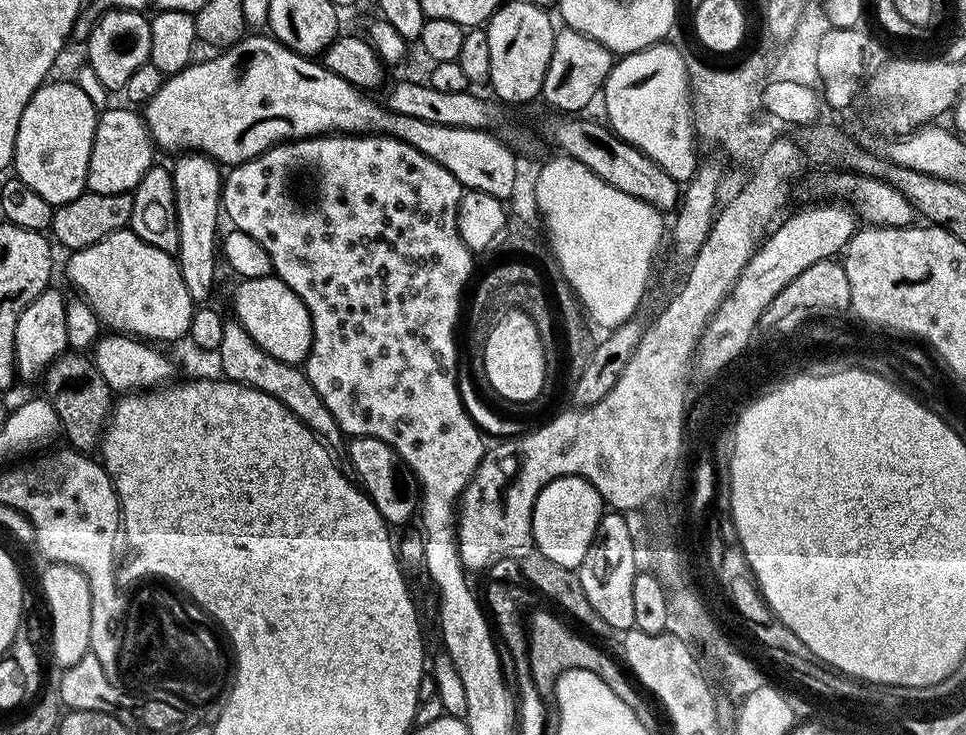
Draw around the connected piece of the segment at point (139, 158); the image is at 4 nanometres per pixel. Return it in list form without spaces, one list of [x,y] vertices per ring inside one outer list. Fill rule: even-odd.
[[[131,107],[108,108],[96,117],[94,142],[90,150],[87,191],[98,194],[132,192],[146,170],[153,167],[154,145],[144,117]]]

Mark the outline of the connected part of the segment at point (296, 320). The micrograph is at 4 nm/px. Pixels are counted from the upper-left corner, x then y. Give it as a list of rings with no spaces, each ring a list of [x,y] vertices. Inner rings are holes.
[[[275,274],[253,280],[240,280],[237,285],[232,292],[232,308],[236,311],[233,312],[234,318],[246,330],[246,334],[250,334],[250,338],[254,338],[254,342],[258,342],[258,346],[274,358],[287,364],[303,365],[312,349],[312,323],[302,298],[298,298],[298,294],[294,294],[294,290],[290,290],[290,286],[286,286],[286,282],[282,282]]]

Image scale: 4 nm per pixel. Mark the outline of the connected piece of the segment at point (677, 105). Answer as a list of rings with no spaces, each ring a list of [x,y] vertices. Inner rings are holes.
[[[668,42],[653,44],[641,52],[621,55],[613,63],[602,89],[606,123],[628,144],[640,148],[670,178],[687,182],[695,175],[697,125],[692,118],[693,93],[690,91],[689,61]]]

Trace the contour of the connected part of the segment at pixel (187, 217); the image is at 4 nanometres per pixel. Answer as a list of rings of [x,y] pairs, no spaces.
[[[188,152],[175,157],[176,165],[171,165],[172,181],[174,182],[174,202],[178,218],[178,250],[174,254],[176,265],[180,268],[182,282],[186,282],[186,291],[190,293],[193,305],[204,306],[212,296],[212,287],[216,284],[216,260],[218,264],[218,232],[216,227],[222,224],[222,193],[224,176],[221,165],[209,156],[199,152]]]

